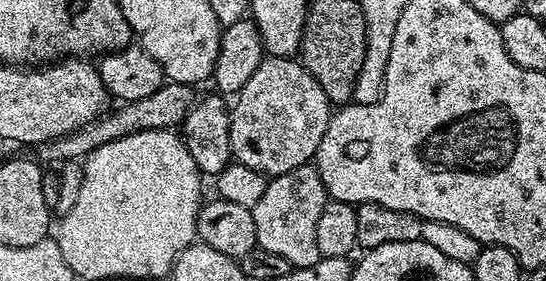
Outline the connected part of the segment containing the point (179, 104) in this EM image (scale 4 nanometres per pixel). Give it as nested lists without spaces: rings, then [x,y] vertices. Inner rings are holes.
[[[163,82],[162,87],[156,89],[156,93],[152,93],[152,97],[140,97],[140,101],[122,103],[115,111],[110,109],[97,115],[92,121],[88,121],[88,125],[80,125],[80,129],[76,129],[64,137],[37,144],[36,151],[39,155],[37,158],[43,164],[55,163],[55,165],[82,161],[93,151],[100,149],[100,145],[108,145],[108,141],[116,141],[120,137],[128,137],[132,133],[141,131],[169,131],[181,128],[187,113],[196,102],[194,91],[195,88],[189,83]]]

